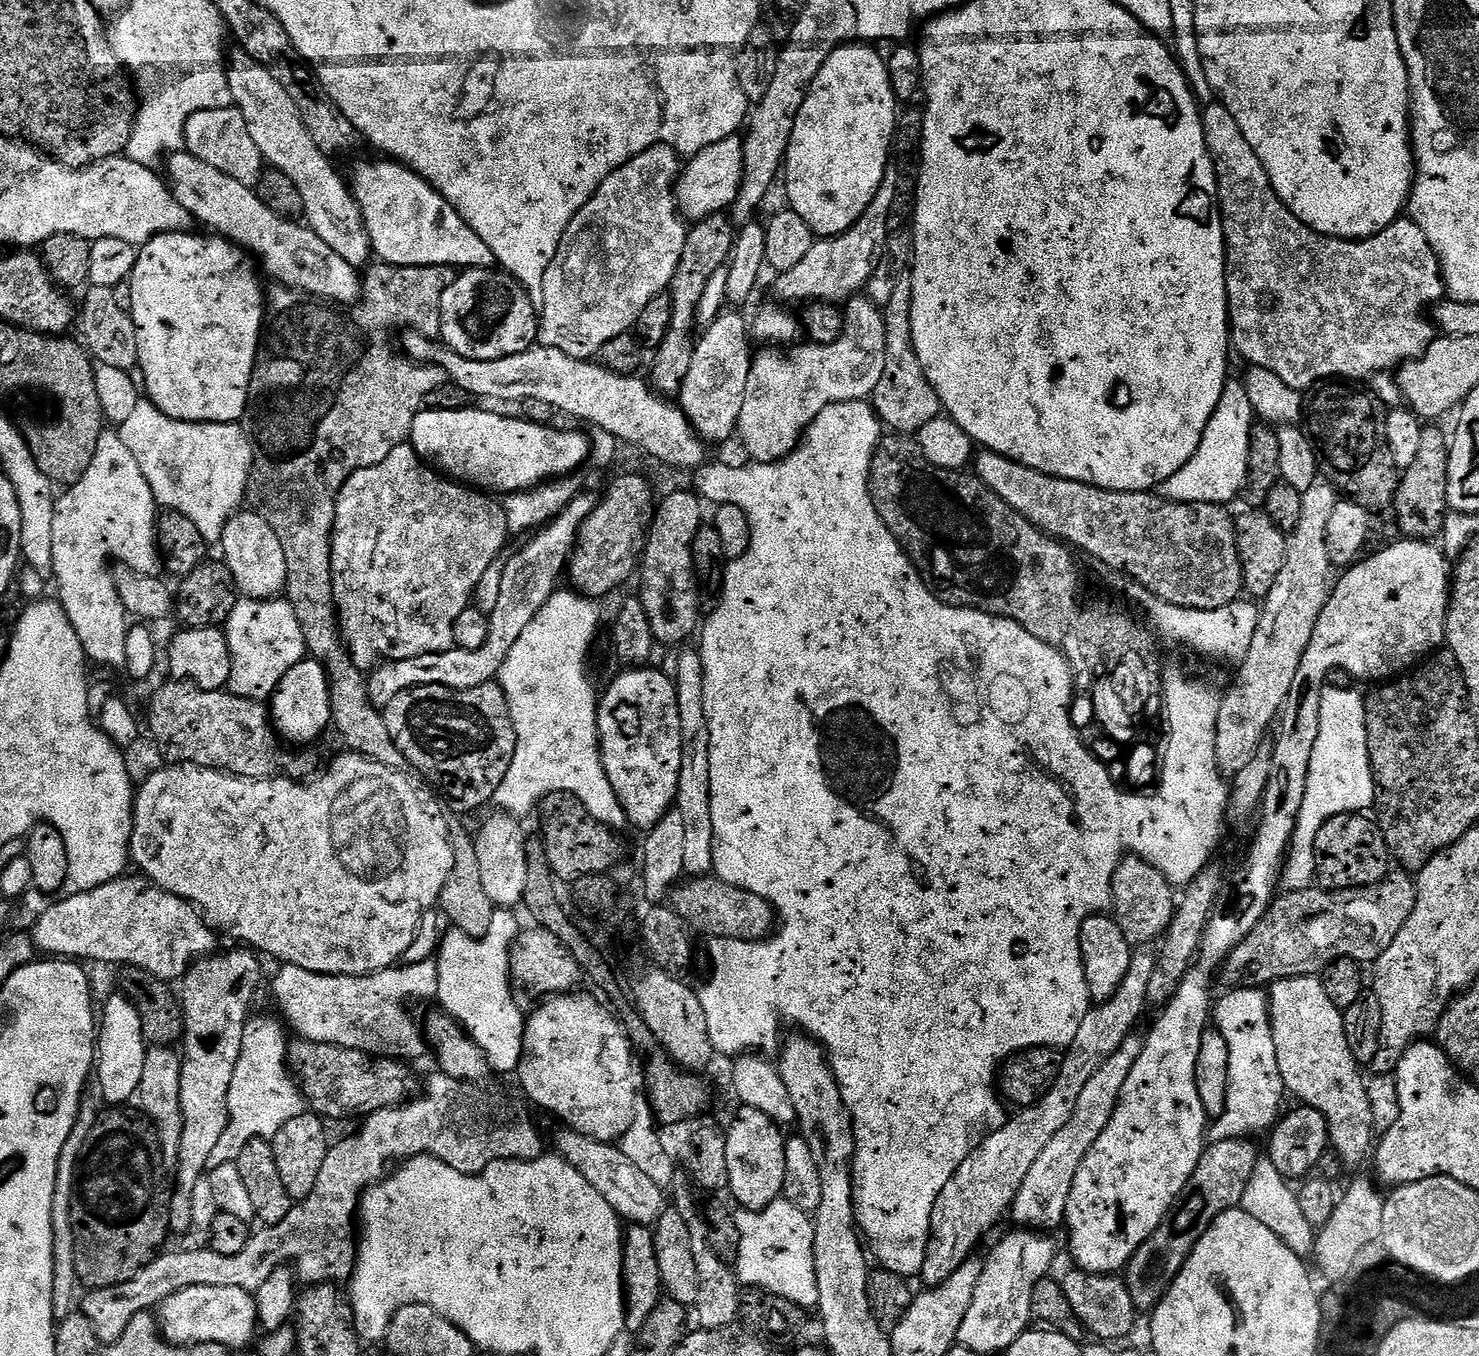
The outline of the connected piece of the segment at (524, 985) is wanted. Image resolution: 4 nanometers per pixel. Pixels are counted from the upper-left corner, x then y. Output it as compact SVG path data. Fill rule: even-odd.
M537 926L529 927L525 927L512 943L510 974L512 991L517 1001L524 1002L524 999L535 1001L537 998L572 992L579 985L576 983L582 980L579 964L574 960L573 954L550 930Z

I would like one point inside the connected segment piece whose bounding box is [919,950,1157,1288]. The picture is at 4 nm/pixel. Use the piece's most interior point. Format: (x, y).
(981, 1192)

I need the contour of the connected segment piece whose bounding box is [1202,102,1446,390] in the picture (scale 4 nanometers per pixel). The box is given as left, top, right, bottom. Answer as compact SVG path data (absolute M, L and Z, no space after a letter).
M1213 102L1207 105L1203 109L1202 119L1206 146L1216 171L1216 199L1220 202L1220 217L1224 227L1224 269L1226 270L1231 347L1235 351L1237 348L1241 358L1249 360L1248 364L1251 367L1268 370L1282 378L1282 382L1286 382L1288 386L1299 390L1312 387L1315 389L1321 382L1332 382L1337 378L1344 382L1360 382L1356 380L1364 382L1380 372L1396 370L1400 365L1406 364L1410 360L1419 360L1423 352L1432 345L1432 341L1438 336L1433 321L1426 313L1446 296L1444 273L1440 270L1440 263L1430 242L1426 242L1426 234L1422 234L1422 230L1418 230L1418 226L1411 218L1395 220L1377 236L1367 236L1364 240L1333 240L1330 236L1318 234L1313 228L1307 228L1301 220L1294 218L1294 214L1290 214L1288 207L1278 198L1274 186L1270 186L1270 178L1266 174L1262 162L1258 162L1258 154L1254 154L1250 142L1246 142L1246 138L1242 138L1242 130L1238 127L1234 114L1230 114L1230 110L1226 110L1224 104Z

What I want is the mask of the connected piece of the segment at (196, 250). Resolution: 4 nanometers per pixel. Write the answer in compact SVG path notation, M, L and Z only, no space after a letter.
M192 230L163 232L153 240L147 240L136 253L136 265L133 268L130 283L127 285L127 288L129 287L127 303L130 305L132 321L138 334L138 358L140 359L138 372L144 375L142 388L147 399L151 400L153 406L158 410L162 410L162 414L187 424L234 424L243 421L248 410L248 388L252 384L256 352L260 349L266 311L266 292L263 287L260 289L260 280L252 273L253 261L249 259L243 248L239 248L237 244L233 244L231 240L222 236L215 234L195 236L194 233L195 231Z

